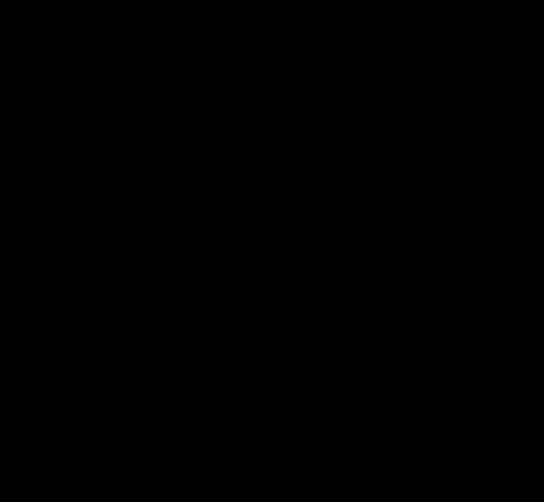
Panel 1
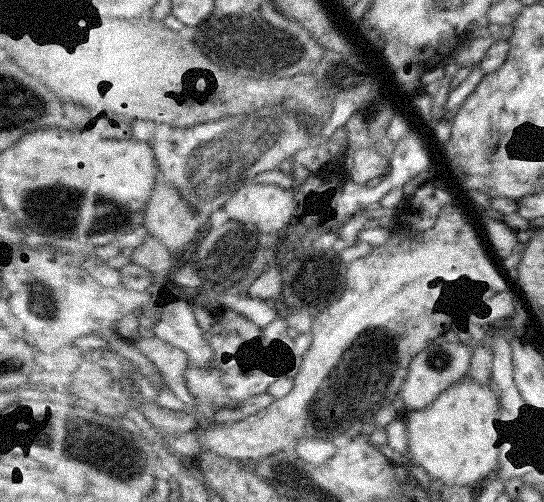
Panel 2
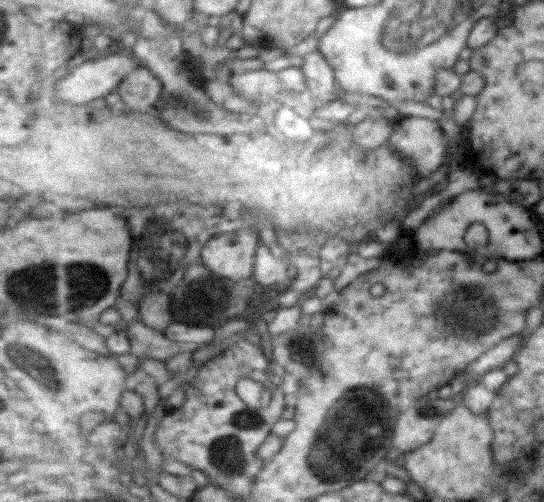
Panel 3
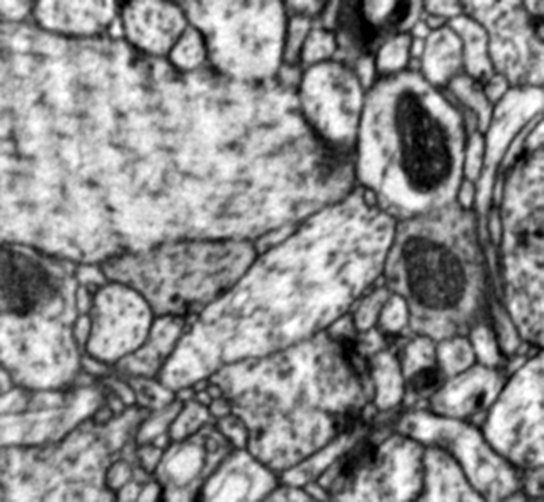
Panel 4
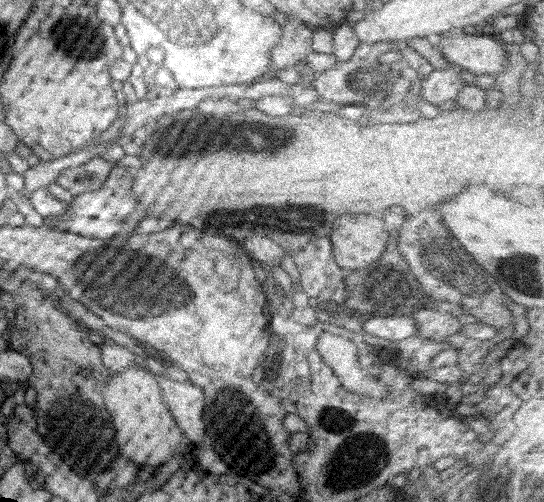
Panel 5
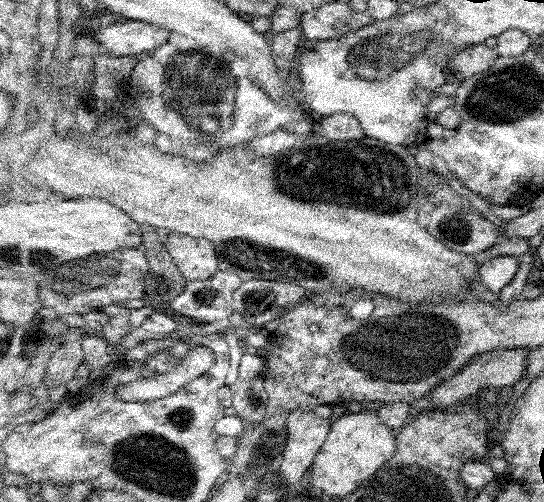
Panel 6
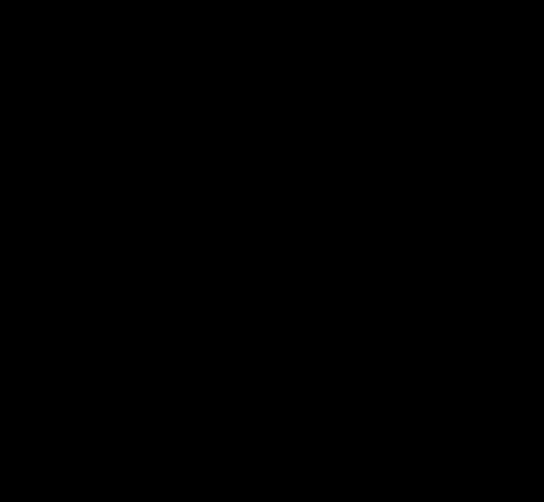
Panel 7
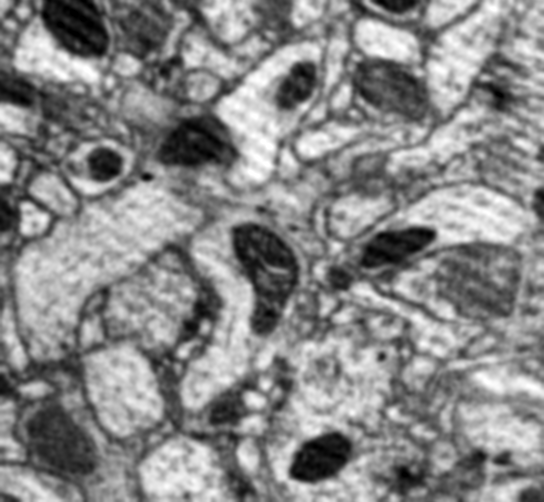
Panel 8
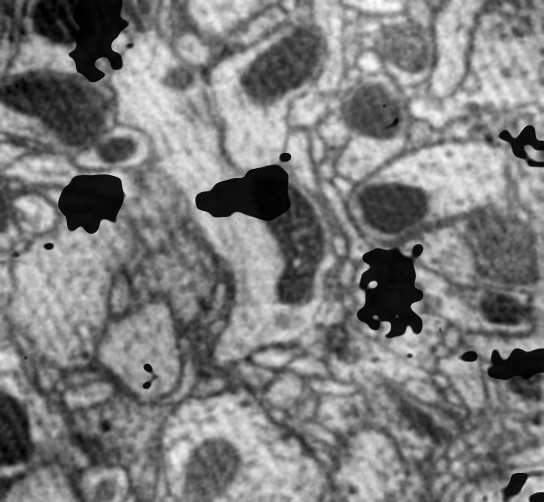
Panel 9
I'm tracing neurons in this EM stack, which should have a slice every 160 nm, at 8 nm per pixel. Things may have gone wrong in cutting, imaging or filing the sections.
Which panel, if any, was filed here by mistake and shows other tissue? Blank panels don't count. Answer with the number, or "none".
4

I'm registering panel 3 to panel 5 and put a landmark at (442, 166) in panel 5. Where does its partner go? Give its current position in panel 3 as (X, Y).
(151, 177)

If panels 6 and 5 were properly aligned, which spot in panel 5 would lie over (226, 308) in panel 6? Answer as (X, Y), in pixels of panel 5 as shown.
(307, 283)

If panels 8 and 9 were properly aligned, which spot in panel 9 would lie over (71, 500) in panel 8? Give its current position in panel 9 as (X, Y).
(115, 496)

